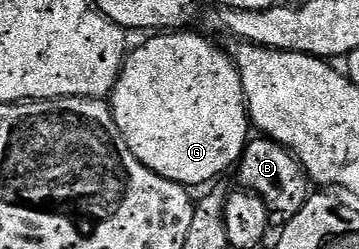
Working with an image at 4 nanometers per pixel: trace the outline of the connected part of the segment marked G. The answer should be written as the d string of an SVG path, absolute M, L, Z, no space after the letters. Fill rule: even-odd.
M171 30L166 34L155 34L152 36L155 36L152 40L147 40L144 44L137 45L136 48L134 45L134 47L128 51L127 58L123 62L123 68L119 72L119 77L115 83L115 89L111 91L109 107L113 118L117 122L117 130L121 130L121 138L125 138L129 150L133 150L133 154L137 159L139 159L146 168L153 170L161 178L184 186L207 183L207 185L210 185L222 177L219 175L221 175L226 168L234 169L236 165L238 165L239 159L242 158L244 150L247 149L249 117L247 114L247 99L243 96L243 87L241 86L239 72L235 68L235 63L232 62L230 55L228 55L224 49L222 52L221 49L214 48L205 37L194 36L191 30Z

